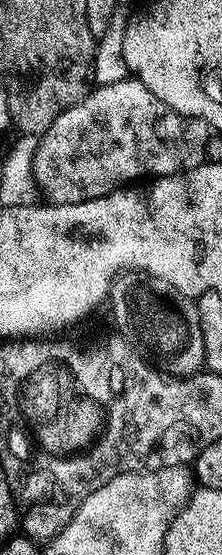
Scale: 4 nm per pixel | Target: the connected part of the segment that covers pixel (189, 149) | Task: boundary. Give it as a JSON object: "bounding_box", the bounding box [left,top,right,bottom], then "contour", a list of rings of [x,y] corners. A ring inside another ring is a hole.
{"bounding_box":[34,79,205,205],"contour":[[[126,79],[121,82],[109,83],[92,88],[85,99],[81,99],[81,103],[77,103],[73,107],[69,107],[61,115],[57,115],[57,119],[53,119],[53,123],[42,134],[39,149],[36,150],[34,156],[34,172],[38,182],[41,184],[42,190],[47,191],[51,197],[50,200],[57,205],[76,205],[82,201],[92,201],[98,197],[109,195],[115,189],[121,189],[130,186],[138,177],[147,177],[146,179],[154,179],[157,177],[170,177],[172,173],[186,170],[196,159],[202,158],[205,153],[203,137],[204,130],[198,124],[188,123],[182,115],[177,111],[173,111],[161,99],[157,99],[157,95],[153,95],[153,91],[149,91],[149,87],[145,87],[140,81],[134,79]]]}

